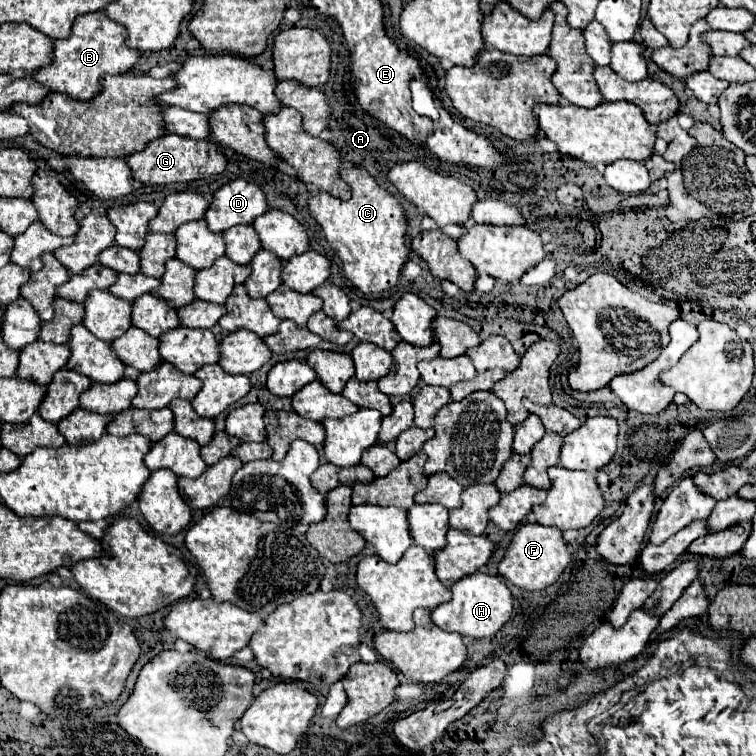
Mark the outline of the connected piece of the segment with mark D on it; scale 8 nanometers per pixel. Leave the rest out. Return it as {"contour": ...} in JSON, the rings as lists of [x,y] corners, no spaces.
{"contour":[[[233,180],[213,194],[205,222],[211,232],[225,232],[237,224],[253,224],[265,210],[267,202],[261,188],[245,180]]]}

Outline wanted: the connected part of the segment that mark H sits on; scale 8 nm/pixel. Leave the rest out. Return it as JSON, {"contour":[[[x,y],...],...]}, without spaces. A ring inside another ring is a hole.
{"contour":[[[475,572],[463,576],[451,586],[451,600],[431,610],[431,620],[447,632],[457,632],[469,638],[491,638],[509,618],[513,610],[513,596],[509,588],[495,576]]]}

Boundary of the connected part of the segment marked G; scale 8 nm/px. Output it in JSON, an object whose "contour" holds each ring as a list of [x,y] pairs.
{"contour":[[[163,134],[151,140],[143,152],[125,156],[125,162],[131,168],[131,174],[141,184],[171,184],[171,182],[191,182],[199,178],[207,178],[225,170],[225,156],[219,152],[213,140],[193,140],[177,134]]]}

